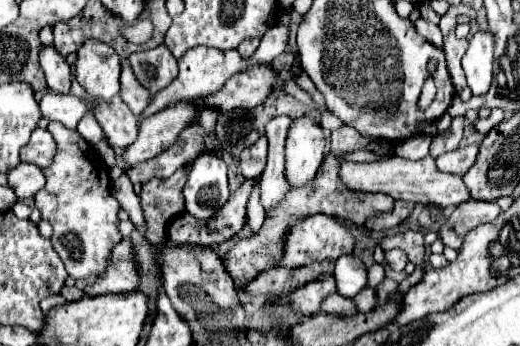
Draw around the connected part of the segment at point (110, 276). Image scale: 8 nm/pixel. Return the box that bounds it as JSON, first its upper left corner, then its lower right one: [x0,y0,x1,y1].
[87,238,139,296]

